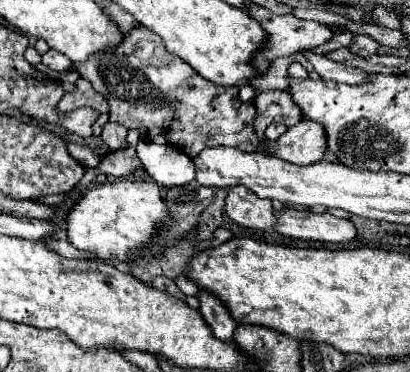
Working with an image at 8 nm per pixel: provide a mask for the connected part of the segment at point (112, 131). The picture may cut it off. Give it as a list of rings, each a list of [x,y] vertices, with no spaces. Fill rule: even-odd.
[[[107,121],[107,123],[103,125],[103,133],[101,133],[101,137],[103,137],[105,145],[107,145],[109,149],[113,149],[113,151],[117,151],[117,149],[125,149],[125,147],[127,147],[125,135],[127,135],[127,127],[121,127],[121,125],[111,123],[111,121]]]

